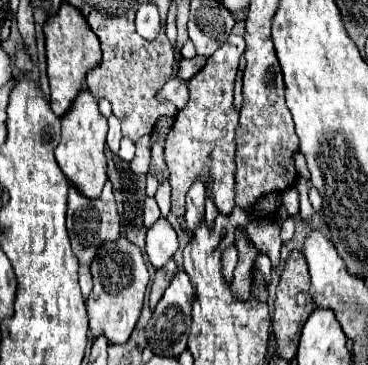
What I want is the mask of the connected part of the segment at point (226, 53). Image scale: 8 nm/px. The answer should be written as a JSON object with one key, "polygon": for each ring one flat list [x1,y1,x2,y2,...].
{"polygon":[[237,22,227,44,223,44,207,64,187,82,189,102,175,116,171,132,165,140,165,164,171,182,171,212,181,218,185,214,185,194,195,180,213,184,211,200,219,214,229,216,235,208,235,128,239,112,233,106,233,82,239,58,245,52,245,22]]}

